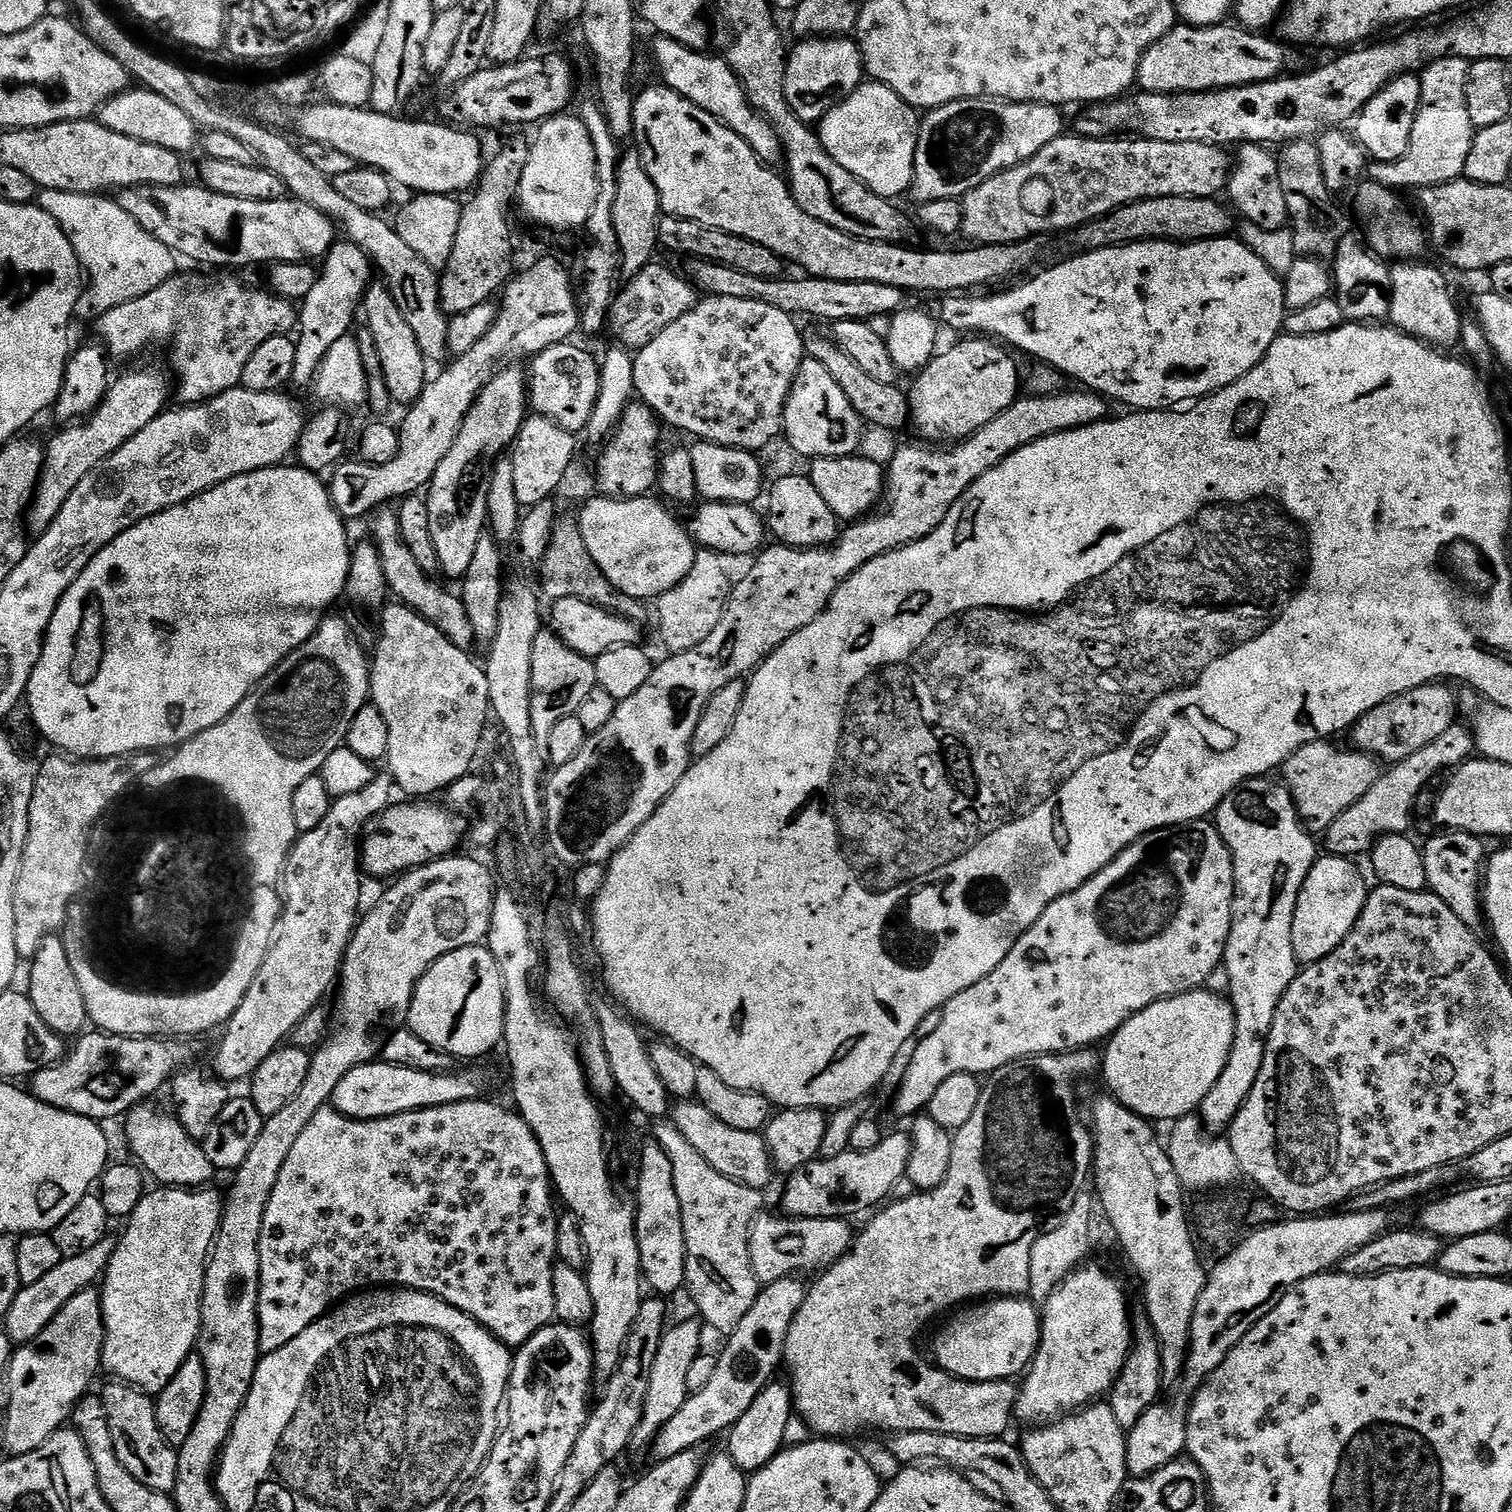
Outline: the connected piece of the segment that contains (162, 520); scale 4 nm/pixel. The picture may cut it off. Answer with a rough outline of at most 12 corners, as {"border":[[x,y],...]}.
{"border":[[259,468],[130,526],[26,693],[73,758],[175,749],[320,629],[352,548]]}

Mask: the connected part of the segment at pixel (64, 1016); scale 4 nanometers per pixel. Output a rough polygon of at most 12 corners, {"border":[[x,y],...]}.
{"border":[[60,938],[31,957],[27,991],[46,1024],[72,1038],[88,1007]]}

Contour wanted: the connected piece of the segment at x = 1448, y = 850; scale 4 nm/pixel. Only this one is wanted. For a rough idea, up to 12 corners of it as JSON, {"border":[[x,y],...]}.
{"border":[[1440,830],[1422,844],[1427,891],[1485,927],[1485,841]]}

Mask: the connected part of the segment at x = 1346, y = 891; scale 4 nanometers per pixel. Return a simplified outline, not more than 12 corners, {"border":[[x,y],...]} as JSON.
{"border":[[1321,855],[1294,910],[1307,966],[1354,930],[1370,884],[1355,859]]}

